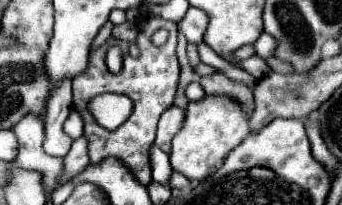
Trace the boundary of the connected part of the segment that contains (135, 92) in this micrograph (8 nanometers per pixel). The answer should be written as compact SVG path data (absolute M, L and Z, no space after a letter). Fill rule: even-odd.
M144 17L142 25L138 25L138 37L136 37L136 45L140 49L140 57L130 57L128 55L128 41L114 39L111 37L106 44L100 49L90 53L90 61L84 73L80 73L80 77L74 77L72 85L74 85L74 107L82 113L84 119L84 137L88 139L88 155L90 155L90 163L98 165L102 163L102 159L108 157L116 157L118 161L122 161L128 171L142 183L142 185L150 185L152 181L152 167L150 167L150 149L154 145L154 137L156 137L156 125L160 115L172 107L174 103L174 95L178 89L178 79L180 79L180 63L176 57L176 23L174 21L162 21L162 17ZM156 29L168 29L170 37L164 45L154 47L150 37ZM112 45L120 45L122 49L122 57L124 57L124 67L118 75L112 75L104 63L106 59L106 51ZM98 93L124 93L134 101L134 111L128 117L128 121L124 125L120 125L116 131L106 131L104 127L100 127L94 117L88 111L88 101L98 95Z

